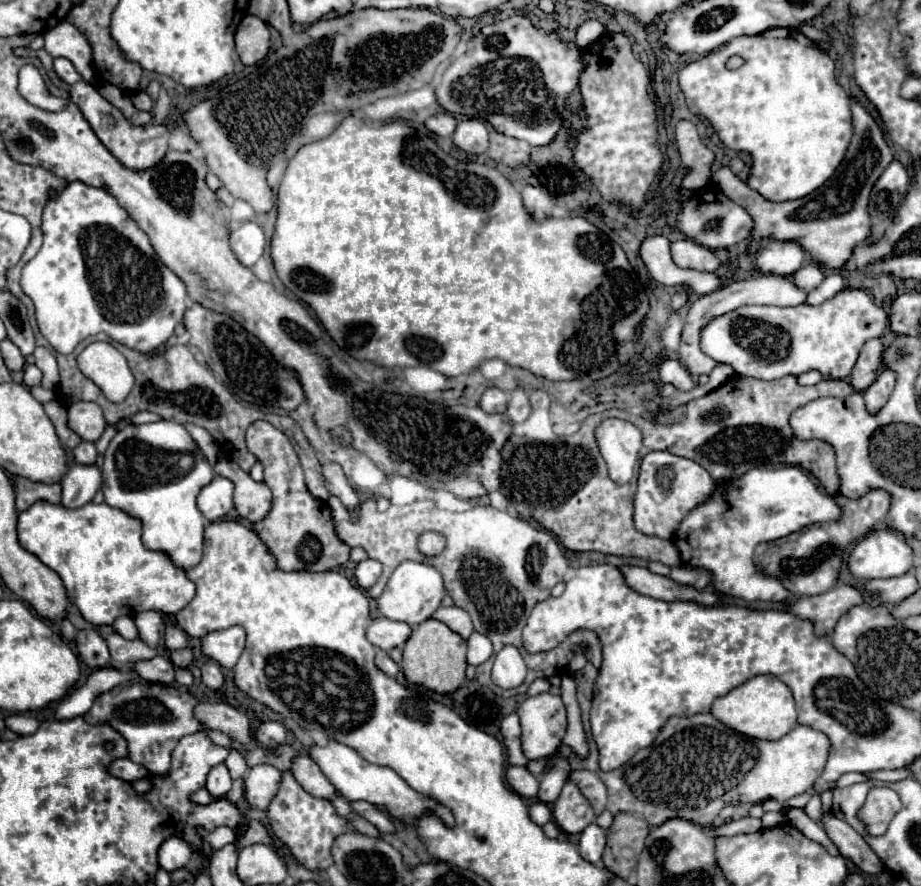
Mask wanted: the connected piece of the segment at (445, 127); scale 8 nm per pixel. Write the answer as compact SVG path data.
M436 113L436 115L432 115L432 117L426 119L426 127L428 127L432 133L440 135L440 137L448 137L448 135L452 135L454 129L456 129L456 119L454 119L454 115L450 115L450 113Z

